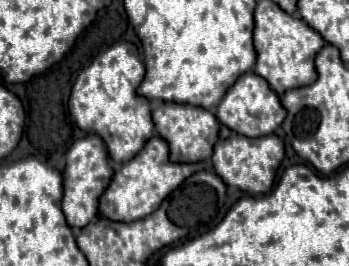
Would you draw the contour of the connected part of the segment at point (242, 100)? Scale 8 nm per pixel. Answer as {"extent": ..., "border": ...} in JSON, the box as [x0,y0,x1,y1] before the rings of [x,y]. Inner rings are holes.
{"extent":[216,71,286,137],"border":[[[254,71],[244,73],[224,95],[220,105],[216,107],[216,117],[220,123],[230,127],[232,131],[246,135],[246,137],[264,137],[276,131],[276,127],[284,121],[286,111],[278,99],[278,95],[270,89],[266,79],[256,75]]]}

